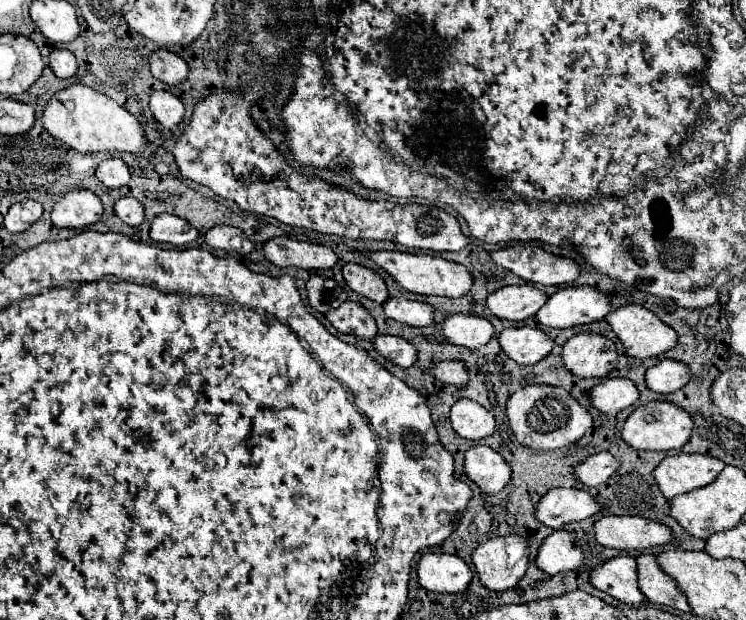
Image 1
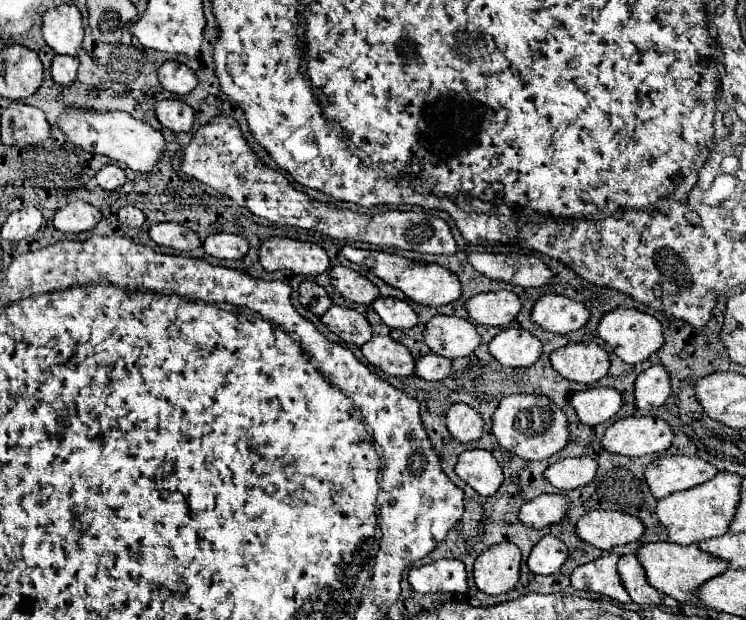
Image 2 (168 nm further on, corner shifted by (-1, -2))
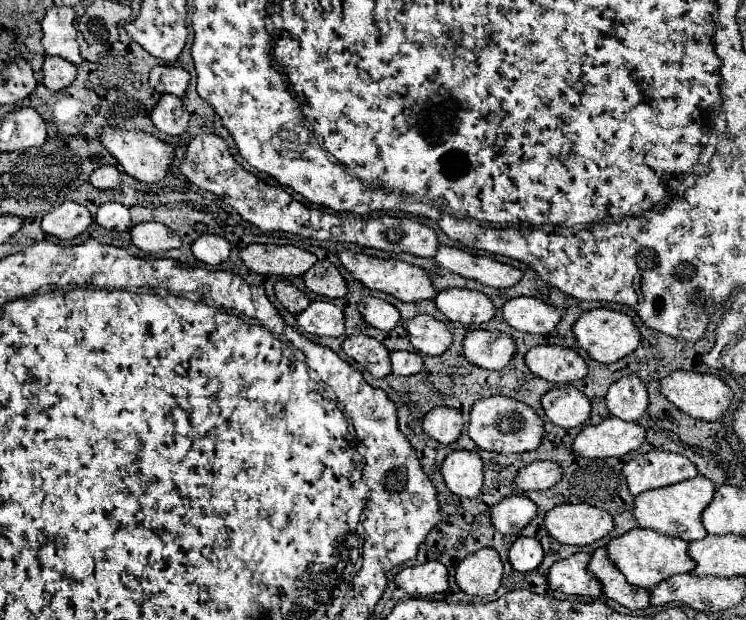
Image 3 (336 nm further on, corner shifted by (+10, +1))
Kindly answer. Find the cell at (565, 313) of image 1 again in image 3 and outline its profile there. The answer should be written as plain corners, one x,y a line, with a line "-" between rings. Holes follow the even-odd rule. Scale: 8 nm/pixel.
528,296
508,300
502,308
502,316
512,328
528,334
548,334
560,322
556,308

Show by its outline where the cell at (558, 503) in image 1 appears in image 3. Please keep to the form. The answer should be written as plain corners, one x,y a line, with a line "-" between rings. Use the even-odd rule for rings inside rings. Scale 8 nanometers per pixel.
524,494
502,498
500,504
490,508
490,524
500,534
518,534
534,516
536,504

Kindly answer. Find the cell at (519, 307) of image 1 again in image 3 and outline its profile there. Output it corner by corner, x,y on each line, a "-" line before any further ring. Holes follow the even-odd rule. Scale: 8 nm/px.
450,288
438,292
434,304
450,322
460,322
464,326
478,326
494,316
494,306
482,292

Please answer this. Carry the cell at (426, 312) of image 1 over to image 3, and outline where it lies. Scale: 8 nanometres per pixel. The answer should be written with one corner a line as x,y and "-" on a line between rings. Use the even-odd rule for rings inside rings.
374,296
362,298
360,304
358,304
358,312
362,314
362,318
370,326
374,326
374,328
378,328
382,332
394,330
398,320
400,320
400,314
398,314
398,310
392,304
384,302
380,298
374,298

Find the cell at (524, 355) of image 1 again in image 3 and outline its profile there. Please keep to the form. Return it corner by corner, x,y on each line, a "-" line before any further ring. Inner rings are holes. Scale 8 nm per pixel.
468,330
464,338
464,356
468,362
488,368
500,370
504,368
516,352
516,344
508,334
488,332
488,330

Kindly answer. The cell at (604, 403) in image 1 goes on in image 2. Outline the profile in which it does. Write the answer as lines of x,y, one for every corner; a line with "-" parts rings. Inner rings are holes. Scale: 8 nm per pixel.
591,387
571,397
579,421
585,425
599,425
611,419
623,407
623,393
613,387

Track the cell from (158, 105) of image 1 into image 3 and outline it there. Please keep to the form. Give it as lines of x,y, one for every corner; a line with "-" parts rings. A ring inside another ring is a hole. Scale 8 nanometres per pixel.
164,94
156,104
156,110
152,112
152,122
156,124
156,128
168,136
184,134
188,128
188,120
190,114
184,102
172,94

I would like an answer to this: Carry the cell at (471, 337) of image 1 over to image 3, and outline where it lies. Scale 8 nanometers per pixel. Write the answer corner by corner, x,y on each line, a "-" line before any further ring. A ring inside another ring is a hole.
420,314
406,322
410,344
428,356
440,356
452,344
452,334
448,326
428,314

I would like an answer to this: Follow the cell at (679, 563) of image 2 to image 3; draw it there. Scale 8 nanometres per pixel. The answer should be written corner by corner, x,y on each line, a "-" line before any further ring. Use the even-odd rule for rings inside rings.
632,528
632,530
624,532
622,536
612,538
606,544
606,552
608,552
610,562
626,576
626,580
632,586
640,586
640,588
652,588
652,586
656,586
656,582
660,582
668,576
694,570
694,562
686,554
688,552
686,540
666,536
666,534
660,534
650,528

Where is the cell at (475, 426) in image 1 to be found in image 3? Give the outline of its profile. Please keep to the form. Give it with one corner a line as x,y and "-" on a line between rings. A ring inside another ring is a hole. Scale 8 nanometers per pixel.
432,408
426,414
426,420
422,420
424,432
440,444
456,442
460,436
462,424
464,420
460,410
452,410
452,408

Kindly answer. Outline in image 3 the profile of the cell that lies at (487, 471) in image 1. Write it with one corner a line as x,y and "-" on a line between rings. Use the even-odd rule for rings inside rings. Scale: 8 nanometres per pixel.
454,450
440,466
444,482
452,494
474,498
482,488
482,460
468,450

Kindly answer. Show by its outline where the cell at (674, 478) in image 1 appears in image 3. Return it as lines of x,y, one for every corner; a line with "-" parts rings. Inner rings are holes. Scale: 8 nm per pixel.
660,450
634,456
630,462
624,464
622,472
626,476
628,490
634,496
652,488
670,486
680,480
698,476
698,470
688,458
672,452
660,452

